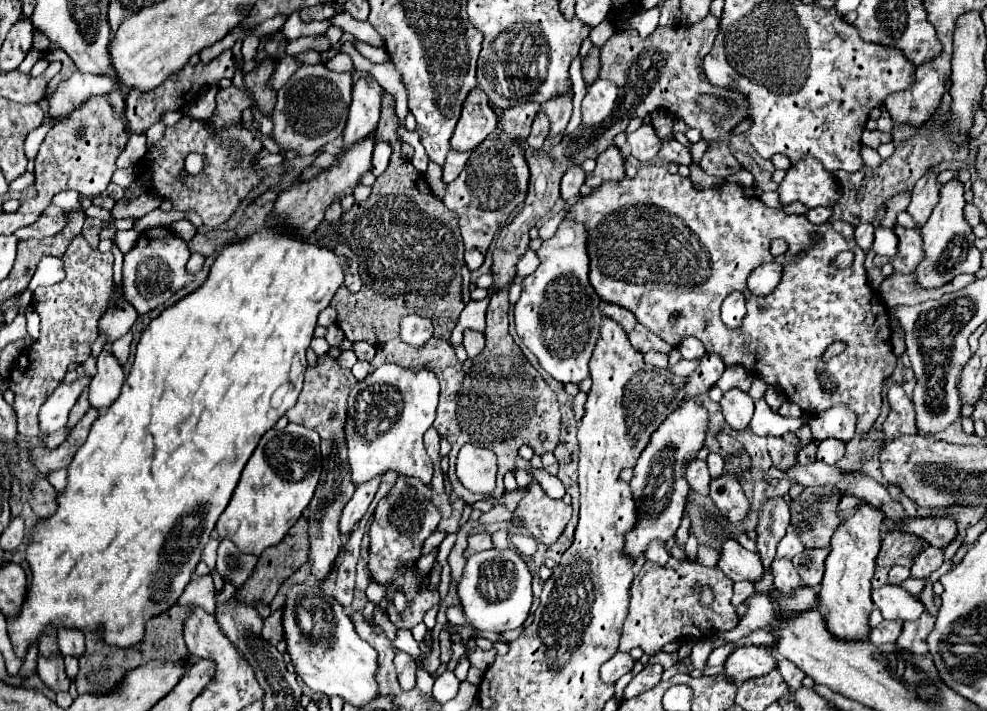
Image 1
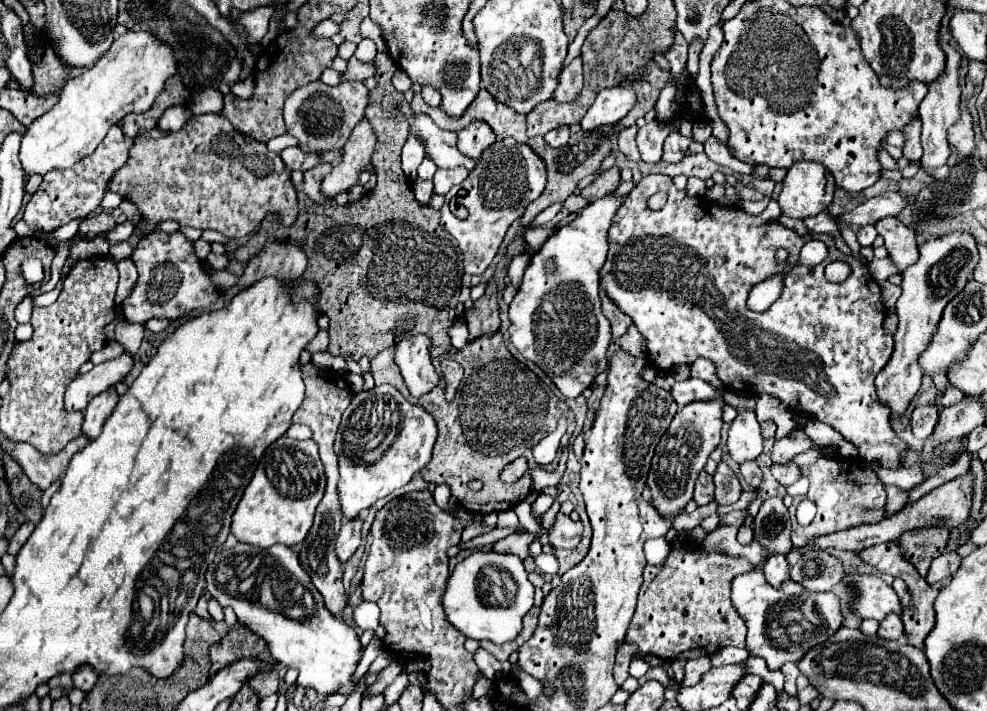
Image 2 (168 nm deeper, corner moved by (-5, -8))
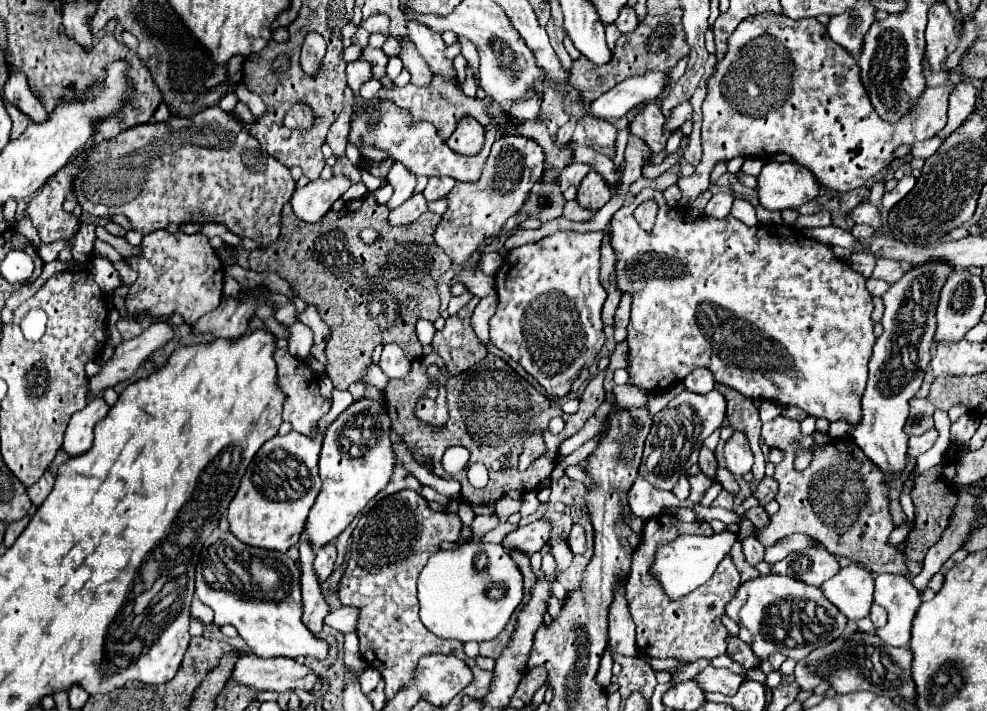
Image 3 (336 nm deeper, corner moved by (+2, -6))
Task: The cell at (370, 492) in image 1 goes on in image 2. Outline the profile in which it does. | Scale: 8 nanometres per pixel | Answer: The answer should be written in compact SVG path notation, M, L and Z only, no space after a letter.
M354 519L350 523L344 523L338 537L336 537L336 545L334 545L334 553L338 557L340 563L346 563L354 551L360 545L360 529L362 529L362 521Z

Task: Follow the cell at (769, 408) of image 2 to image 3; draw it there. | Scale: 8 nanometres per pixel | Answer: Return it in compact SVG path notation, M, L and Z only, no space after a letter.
M779 415L763 425L761 437L769 447L785 451L785 459L775 467L773 475L779 481L775 501L781 507L771 515L771 523L755 535L763 547L771 547L787 535L805 533L823 543L833 555L847 557L873 573L899 573L909 577L903 551L889 543L893 521L889 515L887 489L881 485L883 473L865 457L853 439L833 439L827 447L813 451L811 465L805 471L797 471L797 451L813 445L813 437L801 435L797 421Z

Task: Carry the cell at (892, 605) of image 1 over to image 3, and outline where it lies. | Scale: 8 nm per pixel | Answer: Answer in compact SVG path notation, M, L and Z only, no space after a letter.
M861 565L839 569L835 577L823 583L823 595L851 621L869 615L873 605L873 573Z

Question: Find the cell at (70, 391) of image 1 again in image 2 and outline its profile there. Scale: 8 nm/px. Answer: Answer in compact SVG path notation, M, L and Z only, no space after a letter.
M122 353L120 357L96 365L86 375L76 375L74 381L66 389L66 409L68 411L84 411L92 397L100 395L102 391L114 387L116 383L124 381L134 365L130 353Z

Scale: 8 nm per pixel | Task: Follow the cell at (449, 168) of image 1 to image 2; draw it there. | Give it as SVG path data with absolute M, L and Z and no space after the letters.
M456 167L454 171L438 169L434 175L434 193L446 195L454 185L460 185L468 177L468 171L462 171L462 167Z

